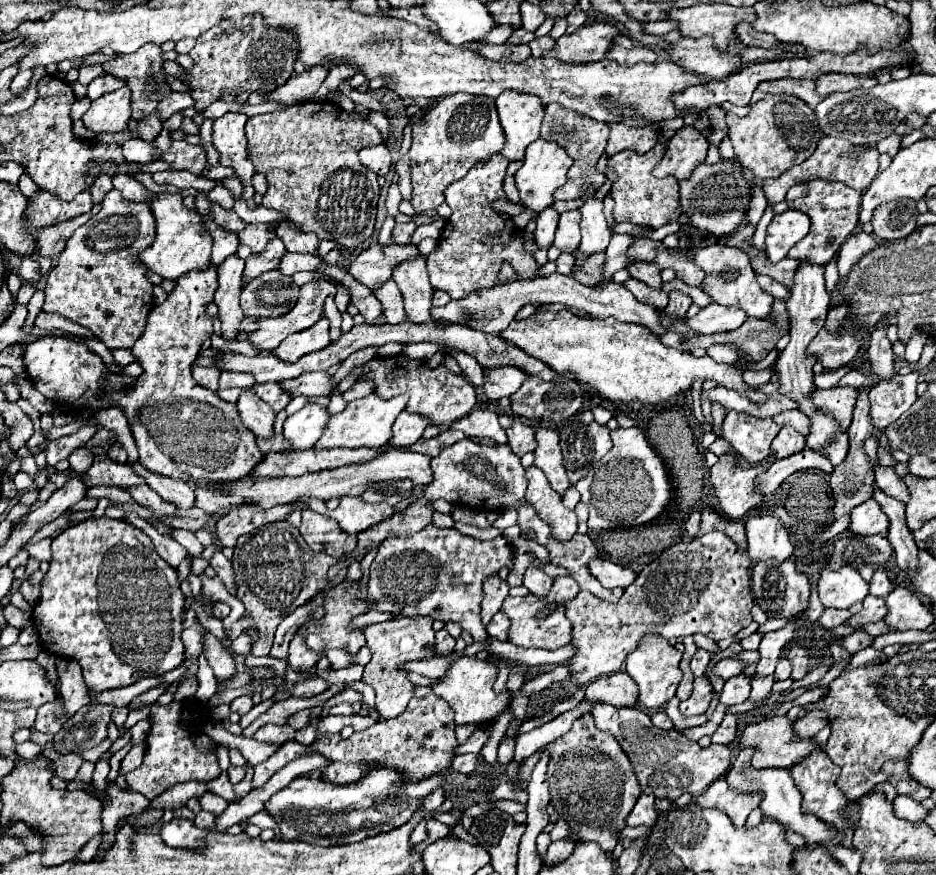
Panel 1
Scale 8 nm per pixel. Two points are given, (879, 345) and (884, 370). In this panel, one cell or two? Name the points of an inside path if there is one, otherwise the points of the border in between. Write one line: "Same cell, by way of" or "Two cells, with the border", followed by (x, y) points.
Same cell, by way of (877, 359)

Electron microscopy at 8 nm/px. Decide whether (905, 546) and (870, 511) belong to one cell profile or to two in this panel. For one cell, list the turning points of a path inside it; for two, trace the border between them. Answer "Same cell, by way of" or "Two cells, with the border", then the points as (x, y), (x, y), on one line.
Two cells, with the border (873, 497), (881, 505), (882, 511), (885, 512), (887, 518), (889, 519), (889, 529), (887, 537)

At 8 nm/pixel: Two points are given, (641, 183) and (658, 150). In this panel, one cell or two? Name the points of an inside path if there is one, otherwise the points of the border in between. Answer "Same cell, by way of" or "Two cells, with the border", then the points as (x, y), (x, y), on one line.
Same cell, by way of (642, 167)

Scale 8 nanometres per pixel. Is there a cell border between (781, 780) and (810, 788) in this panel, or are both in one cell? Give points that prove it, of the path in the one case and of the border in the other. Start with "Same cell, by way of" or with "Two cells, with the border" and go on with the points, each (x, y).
Two cells, with the border (789, 769), (797, 788), (802, 794), (802, 811), (813, 815), (816, 819), (821, 819), (824, 823), (829, 823), (836, 831), (842, 833)

